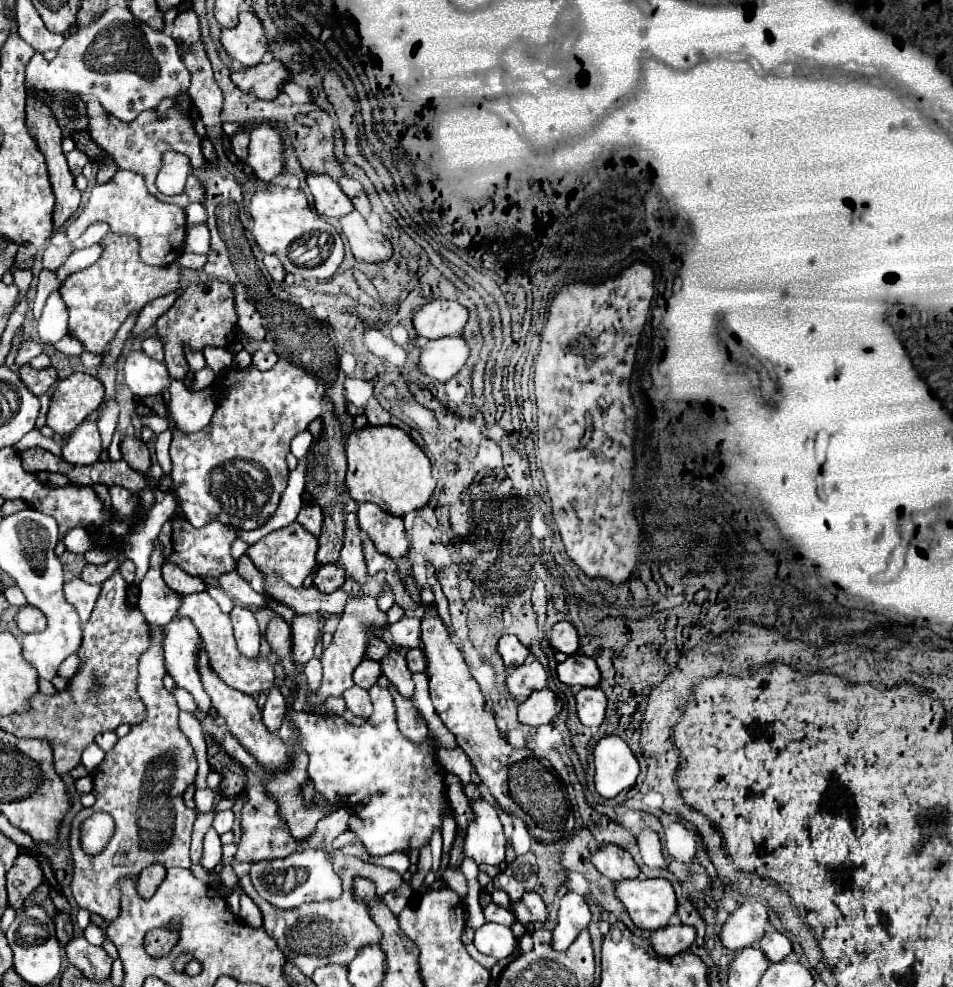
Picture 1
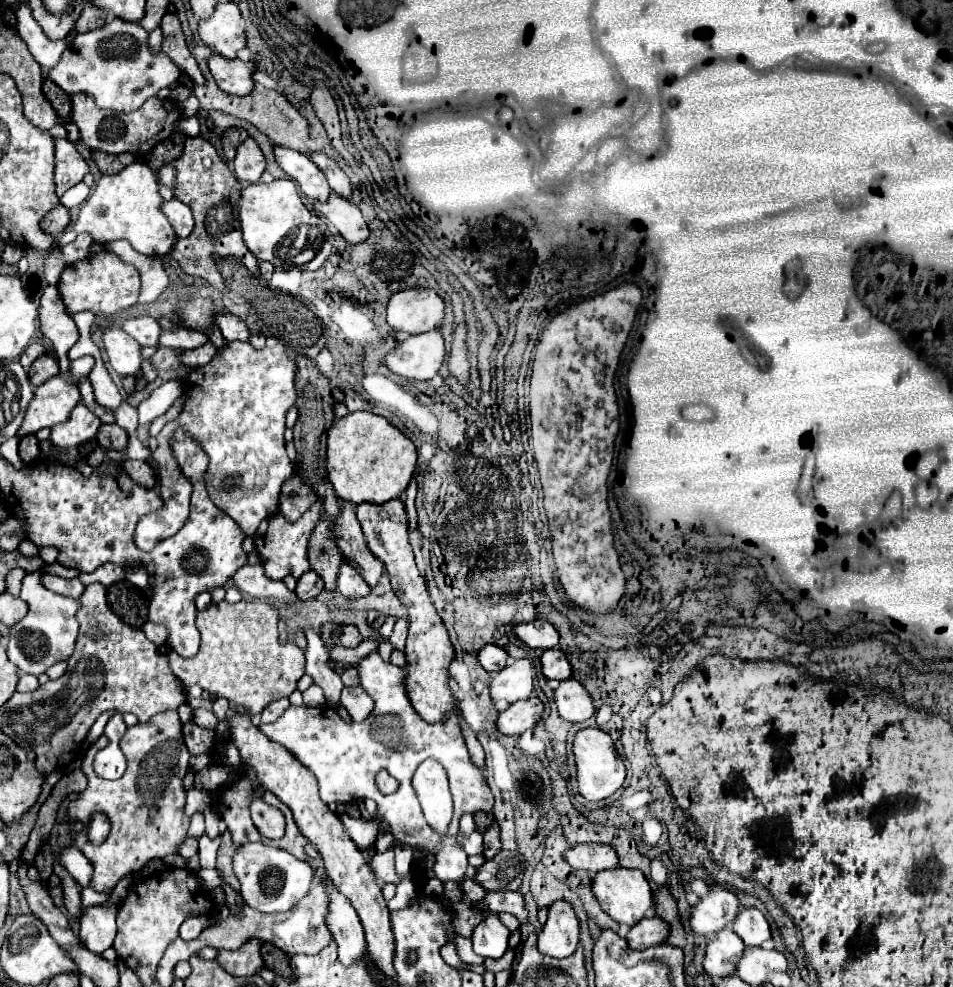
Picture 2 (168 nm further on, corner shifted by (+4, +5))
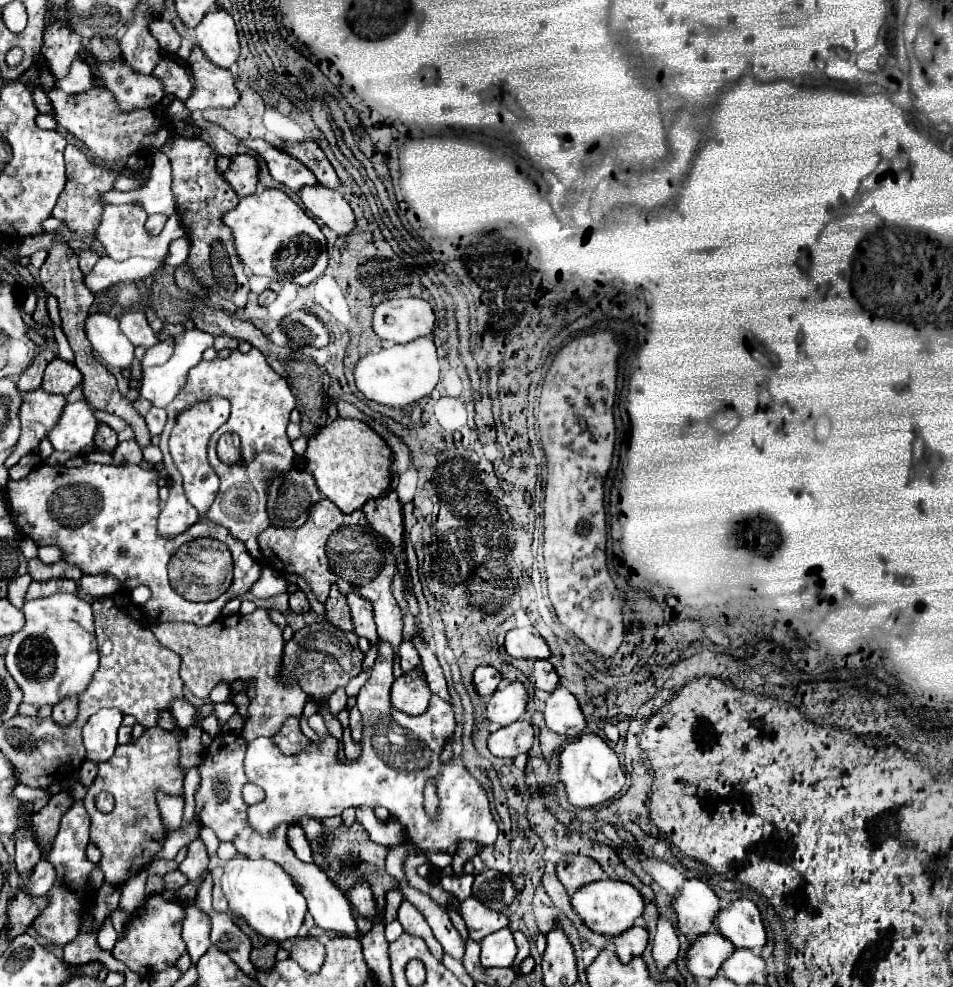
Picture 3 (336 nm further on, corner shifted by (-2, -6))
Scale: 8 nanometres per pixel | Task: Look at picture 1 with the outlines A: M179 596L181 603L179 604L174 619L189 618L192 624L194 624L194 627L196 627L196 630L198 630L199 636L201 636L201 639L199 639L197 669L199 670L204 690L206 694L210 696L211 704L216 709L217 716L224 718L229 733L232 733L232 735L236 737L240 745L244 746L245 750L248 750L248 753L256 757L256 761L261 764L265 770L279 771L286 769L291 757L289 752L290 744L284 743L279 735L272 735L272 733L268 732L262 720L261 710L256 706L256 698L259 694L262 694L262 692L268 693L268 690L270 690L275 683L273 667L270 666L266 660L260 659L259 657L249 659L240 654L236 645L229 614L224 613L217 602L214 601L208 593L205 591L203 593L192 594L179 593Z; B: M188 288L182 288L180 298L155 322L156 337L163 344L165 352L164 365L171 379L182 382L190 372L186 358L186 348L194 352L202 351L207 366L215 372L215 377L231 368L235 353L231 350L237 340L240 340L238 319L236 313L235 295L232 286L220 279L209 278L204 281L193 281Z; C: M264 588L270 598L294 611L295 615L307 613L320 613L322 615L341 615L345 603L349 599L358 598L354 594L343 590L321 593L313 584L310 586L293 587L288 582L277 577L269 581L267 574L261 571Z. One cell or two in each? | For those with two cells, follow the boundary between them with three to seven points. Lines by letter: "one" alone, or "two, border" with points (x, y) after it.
A: two, border (201, 639), (208, 664), (212, 670), (226, 684), (255, 698)
B: two, border (229, 348), (210, 345), (202, 351)
C: one

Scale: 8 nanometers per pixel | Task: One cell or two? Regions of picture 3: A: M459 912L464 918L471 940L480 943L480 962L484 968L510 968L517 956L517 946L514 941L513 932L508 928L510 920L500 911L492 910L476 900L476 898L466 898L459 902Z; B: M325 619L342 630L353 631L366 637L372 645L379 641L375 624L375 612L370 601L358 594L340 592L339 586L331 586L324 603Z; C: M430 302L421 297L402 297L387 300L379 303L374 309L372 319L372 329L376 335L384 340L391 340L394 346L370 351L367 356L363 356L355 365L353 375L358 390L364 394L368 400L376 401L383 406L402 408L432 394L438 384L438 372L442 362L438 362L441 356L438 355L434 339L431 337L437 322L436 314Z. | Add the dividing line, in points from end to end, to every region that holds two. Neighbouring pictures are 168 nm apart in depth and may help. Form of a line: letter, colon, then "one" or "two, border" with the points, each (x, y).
A: two, border (506, 927), (488, 933), (480, 942)
B: two, border (345, 595), (350, 613), (353, 630)
C: two, border (430, 337), (428, 335), (420, 336), (406, 343), (394, 344)

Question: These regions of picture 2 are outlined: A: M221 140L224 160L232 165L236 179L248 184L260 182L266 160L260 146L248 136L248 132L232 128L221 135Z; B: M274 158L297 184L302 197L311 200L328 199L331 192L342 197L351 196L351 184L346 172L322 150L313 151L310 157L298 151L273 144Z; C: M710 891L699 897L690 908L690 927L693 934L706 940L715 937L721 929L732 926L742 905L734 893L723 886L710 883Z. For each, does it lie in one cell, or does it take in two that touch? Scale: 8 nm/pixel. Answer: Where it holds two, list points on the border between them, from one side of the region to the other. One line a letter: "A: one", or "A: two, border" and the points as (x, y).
A: two, border (248, 137), (236, 148), (230, 162)
B: two, border (310, 157), (325, 177), (331, 191)
C: one

